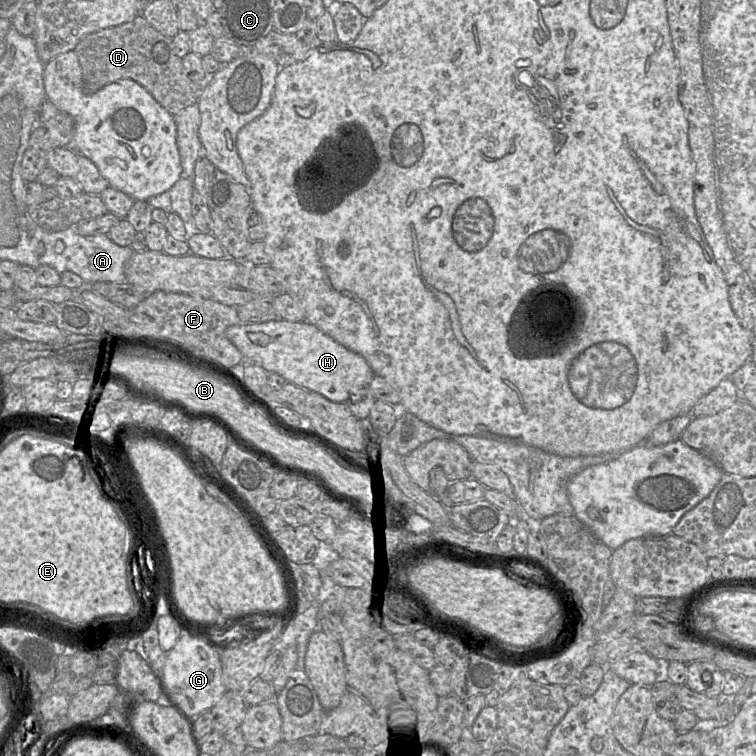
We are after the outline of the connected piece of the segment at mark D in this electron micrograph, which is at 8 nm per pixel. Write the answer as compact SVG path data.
M141 14L124 24L87 34L73 50L81 67L85 92L94 94L109 83L121 79L130 79L144 87L173 116L179 114L186 107L197 104L198 98L214 74L207 74L200 81L190 80L185 75L182 58L176 55L173 50L172 38L153 28Z

